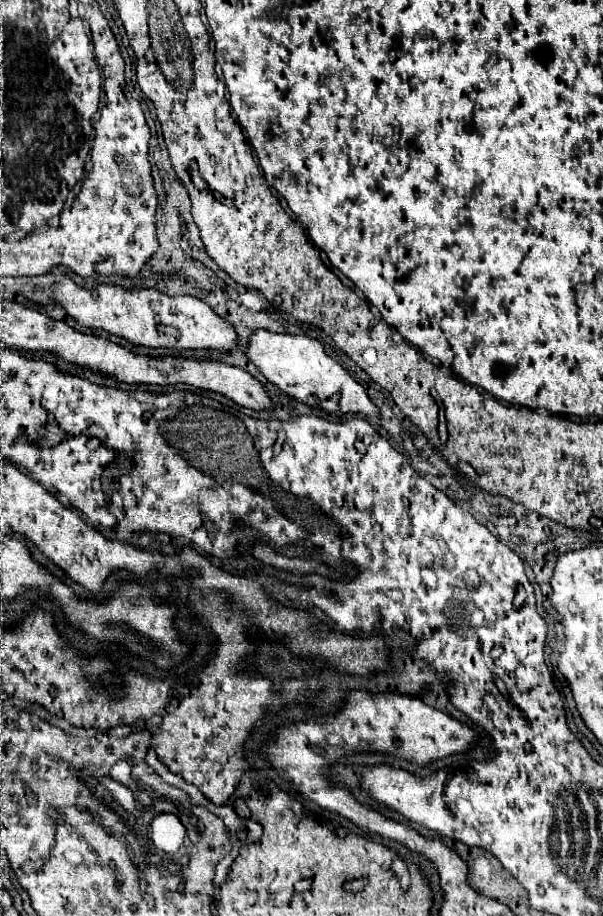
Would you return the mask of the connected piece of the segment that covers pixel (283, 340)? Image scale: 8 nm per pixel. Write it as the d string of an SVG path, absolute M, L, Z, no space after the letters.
M257 329L247 345L245 351L247 359L283 393L303 401L311 407L319 407L319 401L325 401L333 395L339 399L339 407L335 413L363 413L367 417L377 417L379 409L367 397L367 391L341 367L337 365L323 349L317 339L307 335L291 335L291 333L273 333L267 329Z

